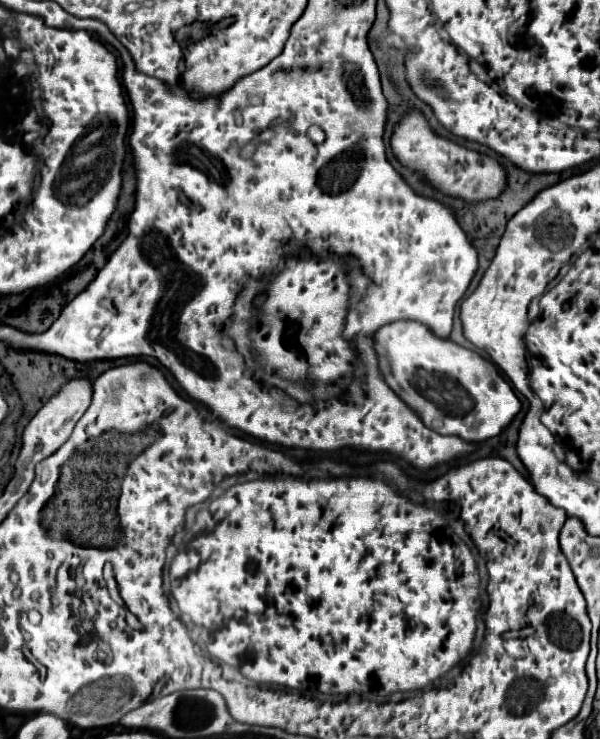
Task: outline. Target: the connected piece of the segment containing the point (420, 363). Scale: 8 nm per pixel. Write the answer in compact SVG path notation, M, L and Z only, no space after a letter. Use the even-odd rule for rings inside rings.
M397 321L381 327L375 333L375 349L387 385L411 409L417 411L417 415L427 427L439 431L441 435L457 435L463 441L481 443L491 437L497 437L505 427L509 427L509 423L521 411L521 401L517 399L511 385L503 379L503 375L497 371L497 367L491 361L483 359L479 353L469 351L453 341L435 337L425 325L417 321Z

